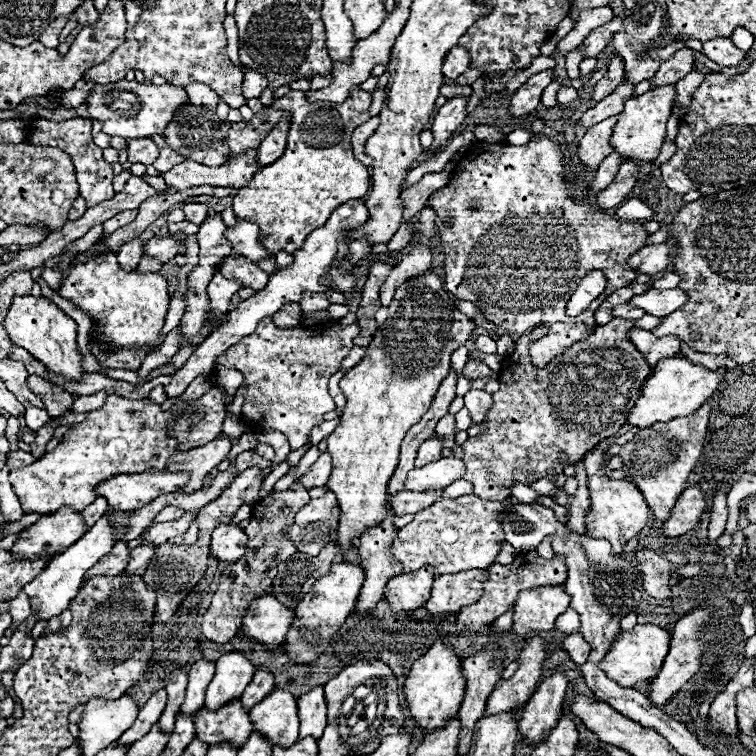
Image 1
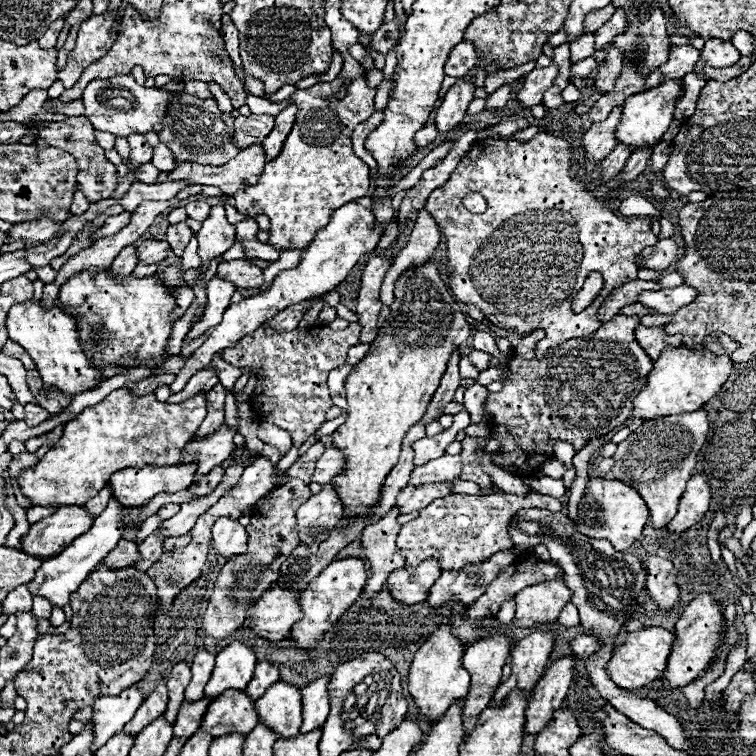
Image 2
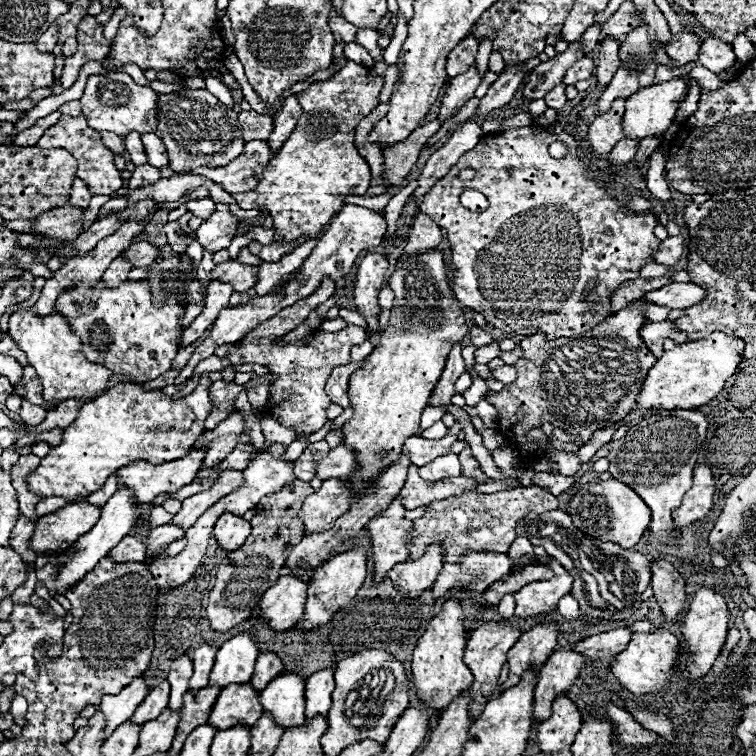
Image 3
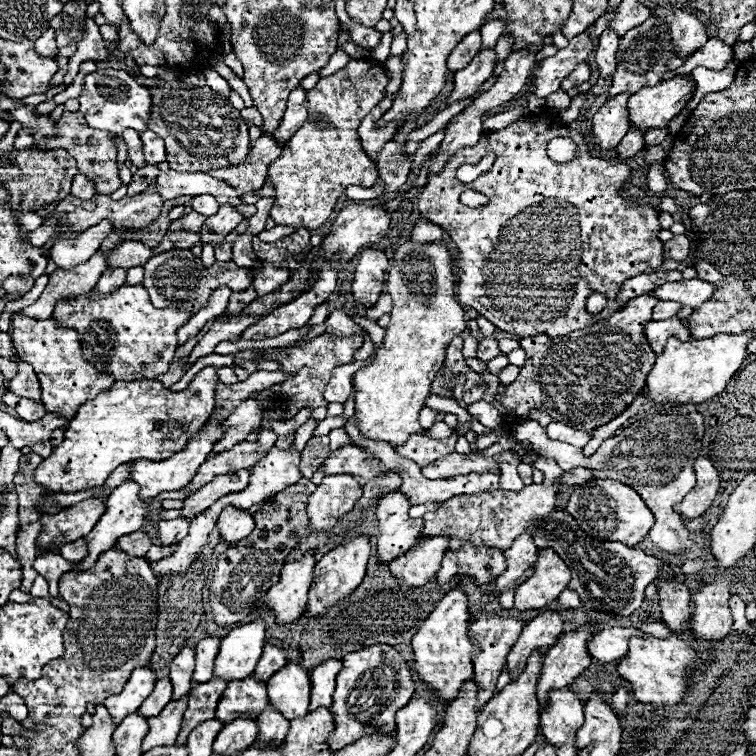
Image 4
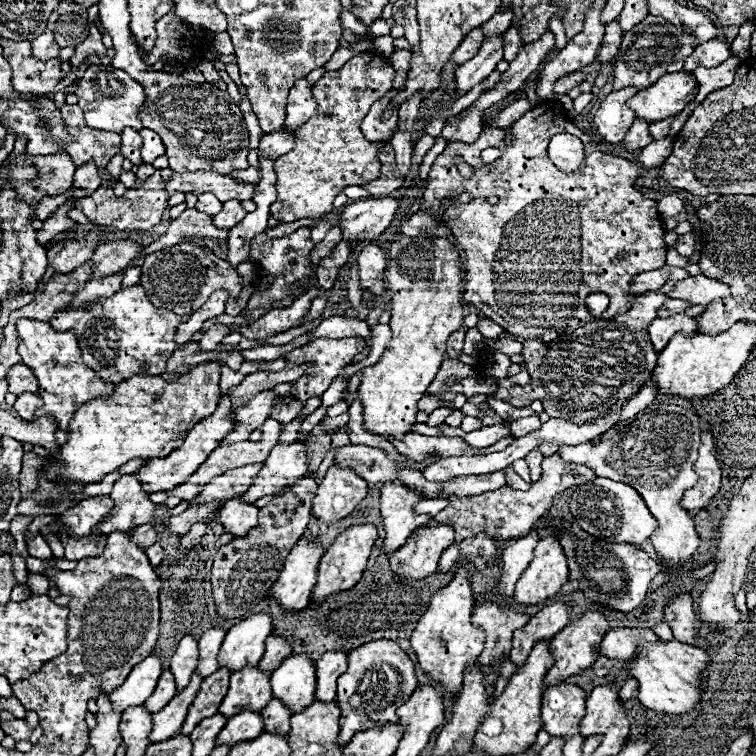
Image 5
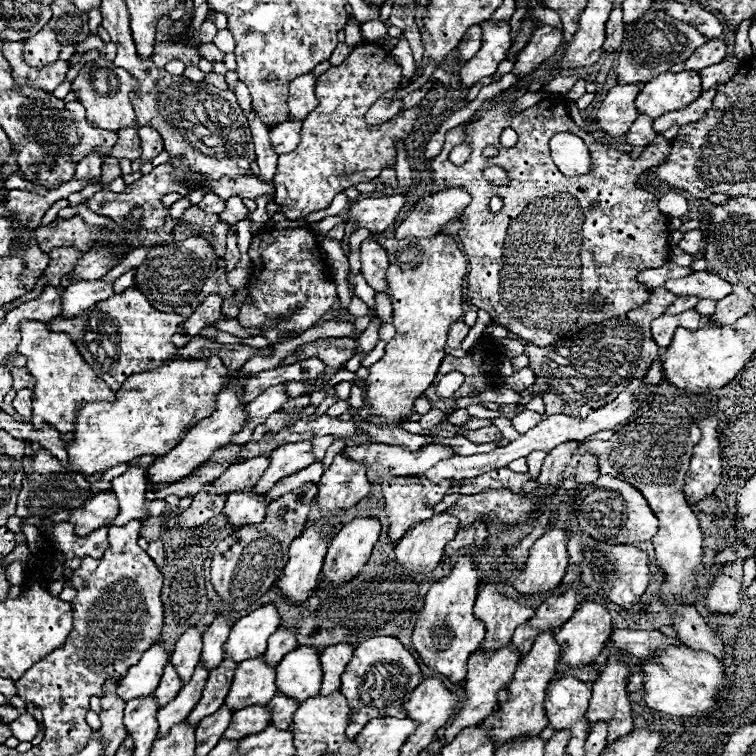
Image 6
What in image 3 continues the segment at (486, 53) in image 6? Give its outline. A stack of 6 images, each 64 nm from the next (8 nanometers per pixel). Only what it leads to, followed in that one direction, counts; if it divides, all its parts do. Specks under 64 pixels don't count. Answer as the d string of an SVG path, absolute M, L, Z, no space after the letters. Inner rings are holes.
M472 66L468 72L452 78L452 82L450 82L450 86L442 98L442 106L440 106L440 114L438 114L440 124L444 124L452 116L456 116L460 112L460 108L470 98L474 98L478 84L480 84L480 74L478 74L476 66Z

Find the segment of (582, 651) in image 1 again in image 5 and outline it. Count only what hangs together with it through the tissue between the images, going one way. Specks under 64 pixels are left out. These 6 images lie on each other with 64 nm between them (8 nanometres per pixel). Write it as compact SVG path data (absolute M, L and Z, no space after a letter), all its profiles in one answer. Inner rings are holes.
M612 628L604 634L602 642L596 646L596 654L604 658L628 660L636 654L638 640L660 640L648 628Z

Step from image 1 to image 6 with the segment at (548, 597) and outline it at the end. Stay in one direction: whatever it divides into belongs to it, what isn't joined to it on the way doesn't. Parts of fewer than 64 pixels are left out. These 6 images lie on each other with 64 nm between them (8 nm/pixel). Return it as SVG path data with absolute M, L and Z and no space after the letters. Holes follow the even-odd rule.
M564 502L558 508L558 522L546 530L542 538L536 540L536 544L530 548L530 556L526 562L526 568L522 574L514 580L514 588L518 590L520 596L534 596L542 592L552 592L564 578L566 566L568 566L568 552L566 552L566 520L568 520L568 510L572 508L572 502Z

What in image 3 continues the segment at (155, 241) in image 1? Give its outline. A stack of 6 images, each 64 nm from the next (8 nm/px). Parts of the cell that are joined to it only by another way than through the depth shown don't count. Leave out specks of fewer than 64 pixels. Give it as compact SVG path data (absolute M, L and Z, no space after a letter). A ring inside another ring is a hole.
M142 240L142 242L136 242L136 244L132 244L130 248L126 248L122 254L124 254L134 266L150 266L152 260L156 260L156 258L162 254L162 248L146 242L146 240Z

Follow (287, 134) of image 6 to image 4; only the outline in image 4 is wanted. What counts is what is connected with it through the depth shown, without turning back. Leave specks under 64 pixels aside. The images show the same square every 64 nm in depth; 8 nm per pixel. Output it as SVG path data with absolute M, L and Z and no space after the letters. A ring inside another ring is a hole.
M260 136L256 142L250 142L250 152L244 162L232 164L228 168L210 170L210 176L216 176L218 180L224 180L226 184L232 184L238 192L252 192L256 188L262 188L266 180L266 168L276 156L280 156L284 146L280 146L272 136Z

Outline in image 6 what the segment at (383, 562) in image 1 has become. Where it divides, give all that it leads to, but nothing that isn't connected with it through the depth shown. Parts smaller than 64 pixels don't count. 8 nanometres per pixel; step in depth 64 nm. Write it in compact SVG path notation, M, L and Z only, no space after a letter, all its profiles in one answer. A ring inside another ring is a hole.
M396 476L392 480L386 480L382 484L382 494L384 494L384 510L386 510L388 522L390 522L390 526L388 526L390 542L398 544L400 538L404 536L404 532L408 528L412 528L412 524L418 524L420 520L430 520L434 516L434 512L428 506L440 502L448 494L450 486L452 486L452 480L442 480L442 482L434 484L428 478L424 478L424 476L420 476L420 478Z

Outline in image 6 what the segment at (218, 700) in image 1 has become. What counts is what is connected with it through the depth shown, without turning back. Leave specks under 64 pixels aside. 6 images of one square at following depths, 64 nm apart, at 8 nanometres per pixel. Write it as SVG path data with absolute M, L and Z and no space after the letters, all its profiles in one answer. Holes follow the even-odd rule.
M272 604L240 618L230 628L230 636L224 644L224 658L232 656L236 662L244 662L252 656L262 656L266 652L266 640L276 632L278 624L278 610Z

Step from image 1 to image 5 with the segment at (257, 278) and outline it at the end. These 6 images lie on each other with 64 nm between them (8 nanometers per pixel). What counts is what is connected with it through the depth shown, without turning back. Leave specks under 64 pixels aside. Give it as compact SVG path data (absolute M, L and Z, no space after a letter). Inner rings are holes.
M176 244L148 254L142 264L140 284L156 308L166 308L176 314L196 312L208 300L208 296L220 288L228 290L230 296L236 296L242 290L242 278L236 266L216 258L212 252L204 254L204 244Z

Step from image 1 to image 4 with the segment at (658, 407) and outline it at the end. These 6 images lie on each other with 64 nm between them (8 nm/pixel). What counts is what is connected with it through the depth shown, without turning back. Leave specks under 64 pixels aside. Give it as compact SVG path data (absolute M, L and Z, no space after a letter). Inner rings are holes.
M716 334L712 338L696 340L690 338L688 342L680 342L678 338L668 338L662 356L656 358L654 368L646 376L644 396L650 402L666 404L702 404L714 396L718 396L728 380L736 374L736 370L746 360L748 352L746 346L752 336L746 334Z

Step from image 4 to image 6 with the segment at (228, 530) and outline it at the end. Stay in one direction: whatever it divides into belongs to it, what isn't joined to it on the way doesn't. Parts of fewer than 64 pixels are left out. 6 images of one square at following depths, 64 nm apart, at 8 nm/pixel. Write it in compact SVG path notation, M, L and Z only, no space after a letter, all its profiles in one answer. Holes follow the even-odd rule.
M234 492L228 494L222 512L228 518L228 524L232 524L232 528L236 528L238 524L258 524L260 520L264 520L266 504L268 502L264 502L264 496L252 496L250 492Z

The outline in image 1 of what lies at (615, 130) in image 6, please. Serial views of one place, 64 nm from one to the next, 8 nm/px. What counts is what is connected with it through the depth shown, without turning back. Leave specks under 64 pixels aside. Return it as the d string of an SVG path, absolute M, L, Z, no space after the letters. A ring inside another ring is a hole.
M610 116L608 120L602 120L600 124L588 128L586 136L580 140L576 156L588 170L598 170L600 162L612 152L610 136L612 136L612 128L616 120L618 116Z

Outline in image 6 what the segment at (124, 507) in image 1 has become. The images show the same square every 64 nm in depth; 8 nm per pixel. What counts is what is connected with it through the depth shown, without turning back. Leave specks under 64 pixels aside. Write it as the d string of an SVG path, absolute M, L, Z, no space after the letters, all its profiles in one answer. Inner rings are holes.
M236 378L228 388L224 388L220 394L218 394L218 400L216 400L216 412L204 420L200 420L200 424L196 424L196 428L190 428L190 432L186 434L186 438L176 446L172 448L166 456L160 456L154 460L152 466L146 468L146 478L148 482L152 484L160 484L160 486L168 486L168 484L174 484L174 482L180 482L184 478L188 478L202 462L206 462L214 450L230 444L230 436L240 432L246 424L246 418L244 418L244 404L240 402L242 400L242 386L244 386L244 378Z

